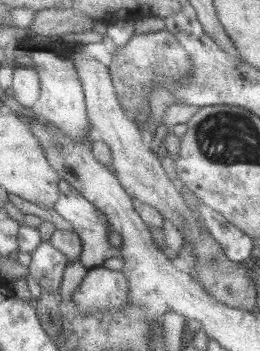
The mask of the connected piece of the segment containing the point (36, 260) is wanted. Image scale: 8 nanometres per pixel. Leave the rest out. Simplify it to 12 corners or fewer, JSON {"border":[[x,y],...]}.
{"border":[[50,242],[31,253],[30,276],[57,292],[70,262]]}

